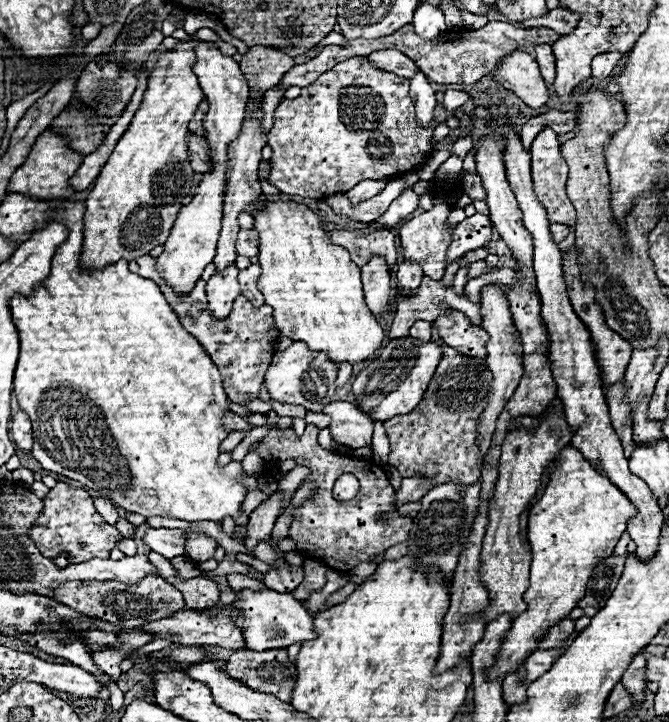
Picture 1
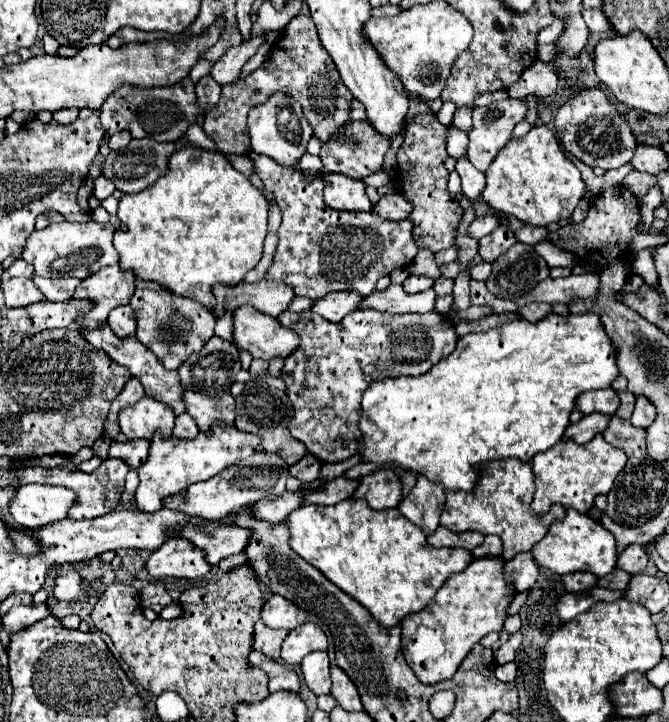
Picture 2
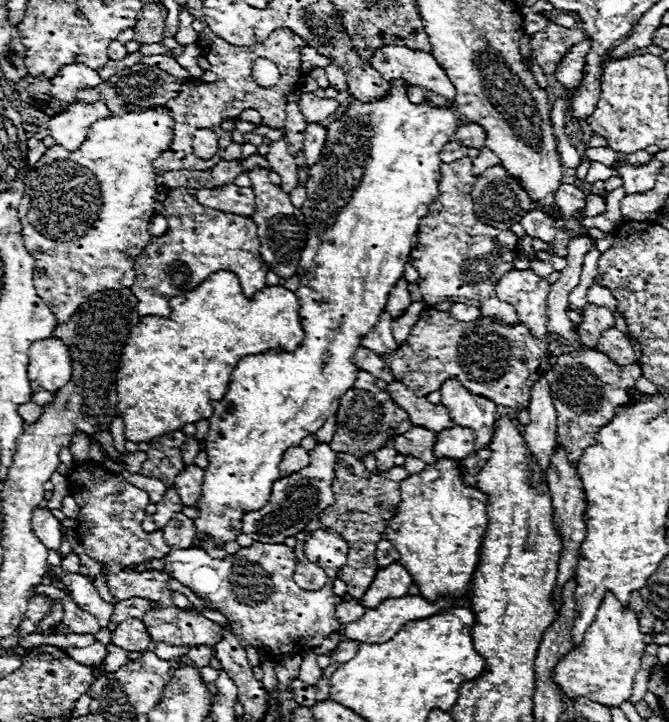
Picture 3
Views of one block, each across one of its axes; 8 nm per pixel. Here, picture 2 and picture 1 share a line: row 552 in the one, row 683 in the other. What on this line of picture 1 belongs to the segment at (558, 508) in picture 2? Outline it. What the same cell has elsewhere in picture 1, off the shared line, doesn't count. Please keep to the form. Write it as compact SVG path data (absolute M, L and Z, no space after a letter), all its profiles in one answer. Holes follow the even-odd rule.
M524 664L518 666L518 670L514 674L508 674L504 678L504 696L506 696L506 702L512 706L516 702L524 702L526 700L526 686L518 684L518 678L524 676Z

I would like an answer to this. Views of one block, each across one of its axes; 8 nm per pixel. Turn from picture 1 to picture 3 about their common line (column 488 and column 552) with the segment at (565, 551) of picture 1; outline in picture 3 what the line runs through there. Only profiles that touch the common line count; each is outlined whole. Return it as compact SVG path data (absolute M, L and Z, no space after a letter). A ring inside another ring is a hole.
M606 592L596 612L596 620L586 630L584 640L558 660L556 668L552 668L552 680L556 680L568 698L584 696L604 706L620 706L630 698L632 682L640 670L642 654L644 642L634 610L622 606L616 596L612 596L612 592Z

